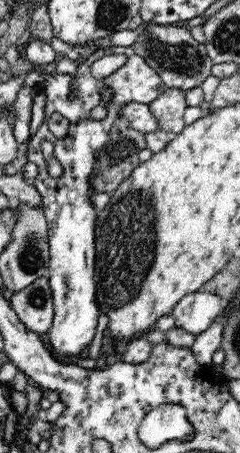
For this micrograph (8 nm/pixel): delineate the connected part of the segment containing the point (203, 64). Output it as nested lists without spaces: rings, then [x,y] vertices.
[[[156,24],[150,31],[136,38],[133,46],[144,57],[145,63],[163,79],[167,88],[178,88],[185,93],[201,86],[212,75],[211,68],[214,63],[208,56],[206,45],[198,43],[191,36],[190,29]]]

